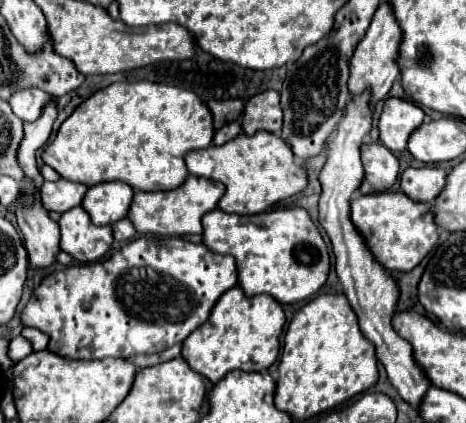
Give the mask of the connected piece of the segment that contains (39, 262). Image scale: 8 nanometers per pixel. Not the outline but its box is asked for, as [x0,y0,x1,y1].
[16,194,60,270]

